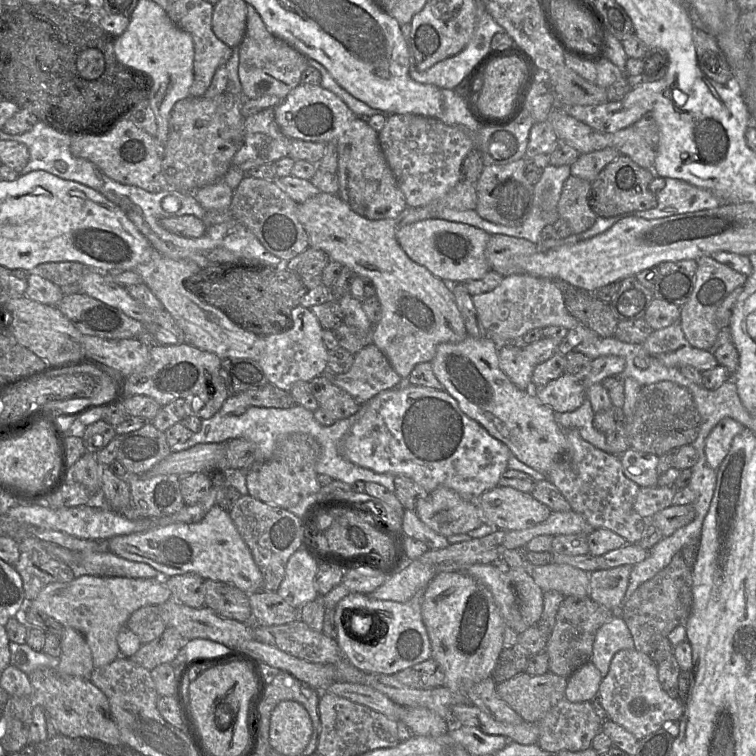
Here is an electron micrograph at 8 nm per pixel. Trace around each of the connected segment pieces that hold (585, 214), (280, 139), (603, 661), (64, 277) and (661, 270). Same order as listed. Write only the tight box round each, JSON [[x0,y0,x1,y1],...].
[[558,175,597,234],[232,108,291,173],[591,616,635,678],[27,262,94,287],[653,260,697,307]]

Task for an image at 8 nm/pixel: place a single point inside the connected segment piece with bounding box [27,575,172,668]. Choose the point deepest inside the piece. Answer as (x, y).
(98, 607)

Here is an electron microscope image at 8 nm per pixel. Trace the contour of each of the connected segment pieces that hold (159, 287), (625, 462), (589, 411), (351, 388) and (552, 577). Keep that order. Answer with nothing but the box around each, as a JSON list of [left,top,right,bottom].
[[133,249,265,361],[620,448,658,488],[555,397,610,453],[321,343,402,405],[531,564,589,596]]

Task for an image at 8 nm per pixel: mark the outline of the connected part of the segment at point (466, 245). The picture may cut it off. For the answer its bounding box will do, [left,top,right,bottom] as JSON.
[396,219,490,283]

